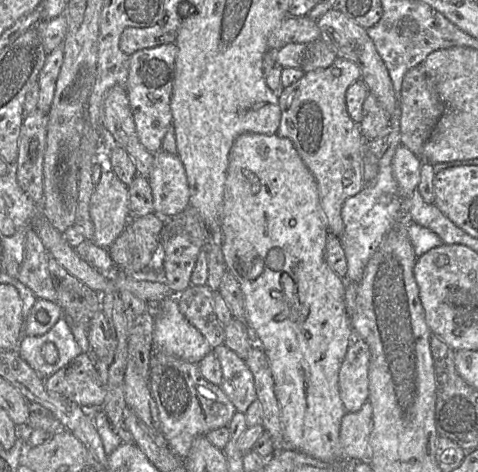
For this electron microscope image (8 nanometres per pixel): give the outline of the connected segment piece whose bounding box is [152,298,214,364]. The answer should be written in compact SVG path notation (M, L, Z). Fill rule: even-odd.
M176 298L160 304L154 317L153 348L184 361L199 364L214 349L180 312Z

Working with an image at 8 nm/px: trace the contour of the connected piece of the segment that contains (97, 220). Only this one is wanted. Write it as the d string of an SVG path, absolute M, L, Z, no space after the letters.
M113 171L102 172L100 181L95 185L90 199L90 216L95 228L92 241L97 246L108 249L124 231L131 217L128 186Z

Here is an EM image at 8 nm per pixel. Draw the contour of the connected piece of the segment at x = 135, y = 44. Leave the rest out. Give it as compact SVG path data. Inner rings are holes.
M159 24L146 28L127 27L120 37L120 49L130 56L137 50L153 48L175 41L175 32L165 31Z

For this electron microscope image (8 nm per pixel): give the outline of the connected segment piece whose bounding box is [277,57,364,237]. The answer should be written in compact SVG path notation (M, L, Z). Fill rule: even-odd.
M336 57L331 66L306 72L297 82L283 88L279 94L281 120L277 135L292 141L314 176L329 233L337 237L344 231L341 217L344 202L364 188L364 138L346 106L346 91L359 79L361 71L355 63Z

